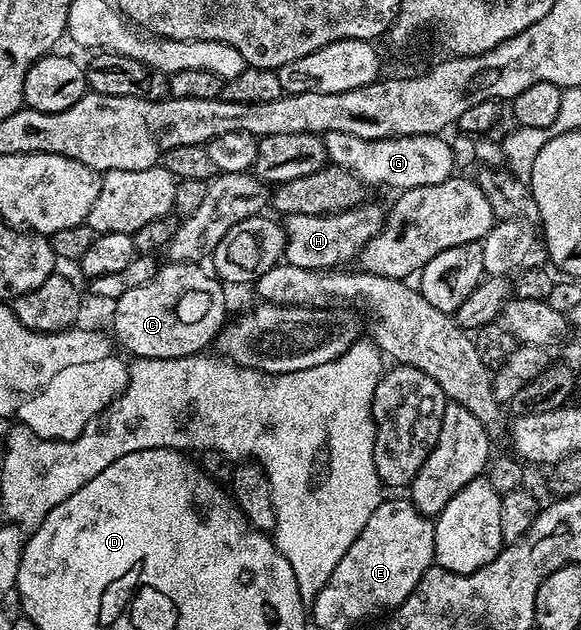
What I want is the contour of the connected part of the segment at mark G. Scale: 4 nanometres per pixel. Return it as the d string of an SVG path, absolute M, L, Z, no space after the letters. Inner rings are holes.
M327 132L323 136L325 149L329 160L338 168L346 168L352 172L358 180L369 184L382 184L385 188L397 188L396 190L408 190L419 186L435 186L435 182L443 182L454 175L455 167L452 162L452 146L444 135L419 134L418 136L388 136L382 140L368 140L359 138L355 134L343 134L342 132Z

